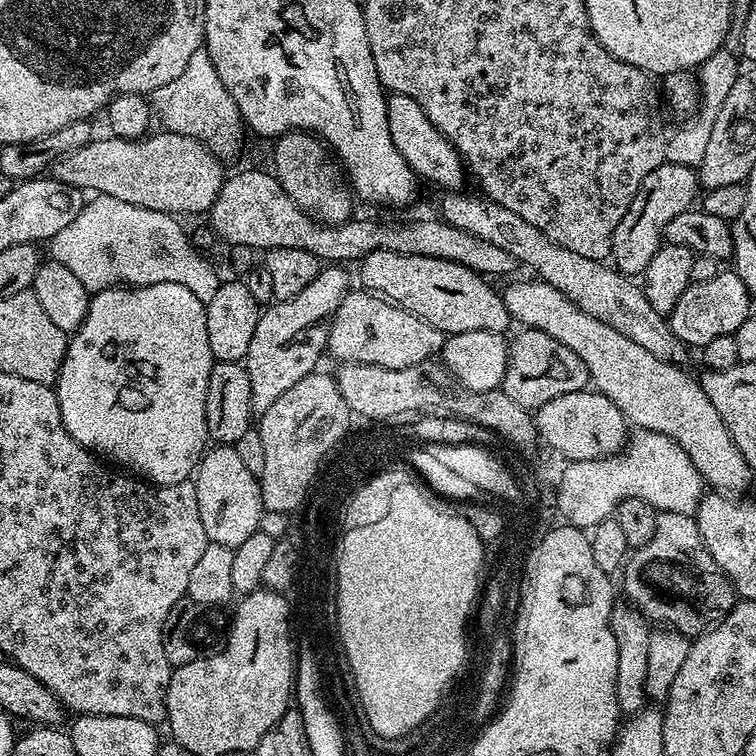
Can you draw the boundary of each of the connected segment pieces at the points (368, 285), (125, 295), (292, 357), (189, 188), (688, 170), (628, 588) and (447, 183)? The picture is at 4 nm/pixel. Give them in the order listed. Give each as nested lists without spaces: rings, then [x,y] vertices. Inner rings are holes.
[[[379,248],[359,261],[358,268],[360,280],[364,283],[361,285],[367,291],[391,300],[445,334],[470,330],[507,333],[510,317],[503,295],[495,292],[483,275],[473,272],[464,264],[429,256],[407,256],[405,252]]]
[[[169,280],[161,284],[117,286],[95,293],[88,301],[88,313],[82,326],[77,332],[71,333],[66,358],[62,362],[62,370],[54,385],[58,406],[62,410],[62,422],[70,438],[74,438],[74,442],[78,442],[93,454],[109,456],[113,460],[111,461],[113,465],[143,478],[153,486],[177,484],[189,479],[199,468],[200,457],[204,455],[206,445],[209,443],[206,426],[206,390],[210,386],[210,370],[214,361],[210,350],[210,334],[206,334],[205,307],[205,301],[199,300],[189,288]]]
[[[321,267],[314,282],[310,282],[306,290],[294,294],[294,298],[289,300],[275,301],[261,311],[258,326],[254,326],[254,338],[250,338],[250,350],[242,361],[244,368],[250,374],[250,402],[253,417],[263,416],[266,410],[270,410],[270,406],[274,406],[274,402],[278,402],[278,398],[282,398],[282,394],[286,394],[286,390],[290,390],[290,386],[294,386],[294,382],[302,382],[302,378],[317,371],[319,364],[316,363],[319,362],[320,355],[322,357],[325,355],[328,347],[328,327],[332,325],[332,319],[342,298],[350,290],[348,276],[340,268],[343,267]]]
[[[159,131],[139,138],[111,134],[105,135],[105,140],[94,138],[69,156],[60,157],[50,169],[51,179],[130,202],[130,206],[169,212],[177,218],[191,212],[207,213],[224,185],[225,165],[199,140],[186,134]]]
[[[665,163],[658,170],[650,170],[646,178],[642,178],[642,186],[638,186],[638,194],[634,194],[634,202],[630,202],[630,210],[618,222],[618,230],[612,235],[611,263],[617,272],[636,278],[650,266],[650,258],[658,254],[665,243],[664,231],[670,218],[678,218],[678,214],[689,211],[692,204],[697,203],[701,189],[700,177],[695,167]]]
[[[661,512],[654,526],[654,538],[635,549],[622,565],[624,592],[631,604],[649,625],[680,632],[695,638],[722,619],[738,597],[732,581],[710,558],[710,550],[698,534],[695,515]]]
[[[391,93],[386,106],[386,122],[390,122],[390,138],[394,138],[394,146],[398,146],[398,154],[406,158],[406,166],[421,181],[429,180],[432,184],[444,188],[440,190],[460,190],[465,186],[466,169],[464,159],[458,150],[443,134],[426,118],[422,106],[414,102],[414,98],[406,98],[406,94]]]

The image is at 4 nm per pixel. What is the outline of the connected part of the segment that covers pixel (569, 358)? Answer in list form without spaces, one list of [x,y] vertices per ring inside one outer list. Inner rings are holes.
[[[524,328],[516,337],[511,337],[502,391],[510,394],[518,406],[535,410],[550,402],[550,398],[583,392],[589,384],[586,362],[582,362],[582,358],[578,358],[570,346],[562,346],[562,342],[537,328]]]

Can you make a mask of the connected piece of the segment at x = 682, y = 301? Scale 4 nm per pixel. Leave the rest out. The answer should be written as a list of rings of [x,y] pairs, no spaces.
[[[721,270],[718,278],[710,278],[710,282],[689,284],[670,314],[670,323],[672,332],[684,345],[703,346],[714,338],[735,334],[753,310],[754,298],[746,290],[739,274],[734,270]]]

